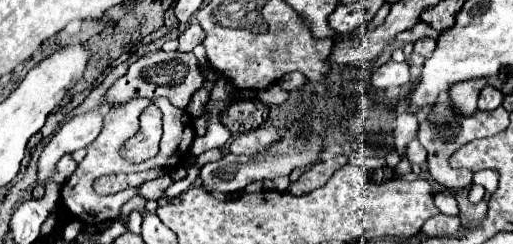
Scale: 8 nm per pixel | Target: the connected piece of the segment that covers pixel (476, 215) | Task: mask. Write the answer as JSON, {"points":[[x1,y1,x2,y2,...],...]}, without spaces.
{"points":[[471,185,463,187,463,189,451,189,451,193,455,195,458,206,461,210,459,218,464,228,476,227,483,219,486,218,488,206,484,200,475,204,472,204,468,200,469,191,471,191]]}

